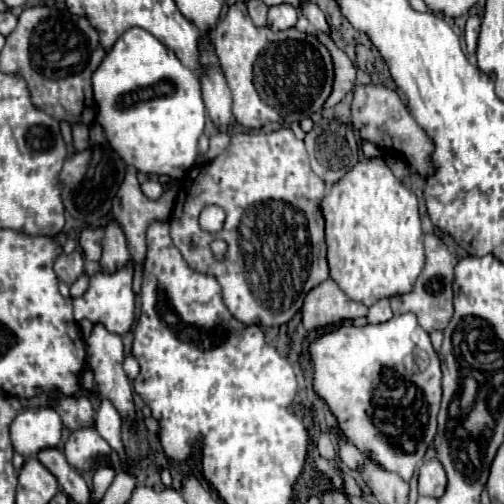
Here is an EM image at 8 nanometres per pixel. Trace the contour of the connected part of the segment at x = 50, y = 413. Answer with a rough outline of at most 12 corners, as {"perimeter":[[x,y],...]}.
{"perimeter":[[52,407],[12,419],[10,439],[24,457],[56,447],[62,419]]}

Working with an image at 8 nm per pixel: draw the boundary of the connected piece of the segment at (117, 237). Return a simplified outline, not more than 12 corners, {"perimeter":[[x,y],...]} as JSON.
{"perimeter":[[106,227],[102,271],[116,273],[128,265],[130,253],[122,229]]}

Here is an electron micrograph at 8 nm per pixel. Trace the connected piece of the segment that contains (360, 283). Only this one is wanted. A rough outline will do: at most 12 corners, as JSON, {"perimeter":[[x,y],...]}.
{"perimeter":[[384,159],[322,201],[330,277],[358,303],[412,291],[418,199]]}

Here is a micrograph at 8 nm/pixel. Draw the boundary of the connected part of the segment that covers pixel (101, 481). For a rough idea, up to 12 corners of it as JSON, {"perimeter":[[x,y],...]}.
{"perimeter":[[98,467],[94,473],[94,501],[100,501],[114,479],[114,469]]}

